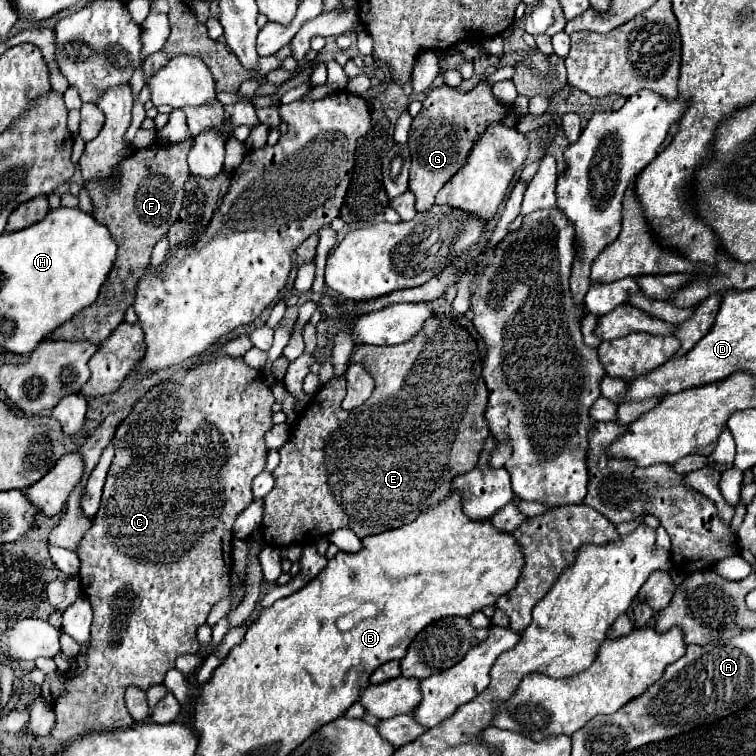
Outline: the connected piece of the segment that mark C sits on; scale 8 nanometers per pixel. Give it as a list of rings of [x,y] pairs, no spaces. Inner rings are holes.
[[[220,356],[210,362],[206,362],[200,368],[188,370],[178,380],[166,380],[158,386],[154,386],[150,392],[146,392],[130,410],[126,420],[118,426],[114,434],[114,446],[116,456],[112,460],[112,466],[108,470],[108,478],[102,492],[100,510],[96,512],[92,520],[92,528],[84,534],[84,538],[78,544],[78,556],[80,556],[80,584],[82,594],[88,596],[92,610],[94,610],[94,622],[92,622],[92,646],[88,650],[88,670],[82,676],[68,678],[66,680],[66,692],[60,700],[54,702],[54,714],[56,722],[52,728],[52,736],[60,742],[68,742],[76,736],[88,734],[88,732],[104,732],[104,730],[118,730],[118,728],[130,728],[134,724],[134,718],[126,710],[124,704],[124,692],[128,686],[138,686],[142,690],[148,690],[150,686],[162,684],[168,670],[174,668],[174,662],[180,654],[196,654],[200,650],[196,630],[206,622],[206,616],[210,614],[212,606],[226,598],[230,594],[230,570],[232,570],[232,526],[242,510],[246,510],[252,502],[252,480],[264,470],[268,448],[264,444],[264,434],[274,426],[272,422],[272,404],[276,402],[272,390],[266,386],[262,372],[250,368],[244,358],[228,358]]]

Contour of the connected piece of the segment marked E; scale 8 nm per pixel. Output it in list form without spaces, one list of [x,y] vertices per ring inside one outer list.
[[[434,316],[432,320],[426,322],[424,330],[416,334],[412,340],[392,346],[392,348],[380,348],[380,346],[366,346],[366,344],[356,344],[354,352],[350,356],[350,362],[360,362],[364,364],[366,370],[370,370],[370,376],[376,382],[374,394],[364,402],[364,406],[354,408],[354,410],[342,410],[341,403],[346,395],[345,373],[340,377],[333,377],[328,384],[324,384],[314,396],[312,402],[306,406],[306,410],[300,414],[296,424],[290,430],[288,442],[280,448],[280,464],[274,470],[274,488],[268,492],[264,498],[264,522],[262,522],[262,534],[264,542],[272,546],[290,546],[290,544],[310,544],[310,536],[328,536],[330,532],[338,528],[350,528],[356,532],[358,538],[378,534],[402,524],[412,522],[422,510],[436,506],[442,502],[446,496],[452,494],[452,480],[458,474],[464,474],[472,470],[478,464],[478,454],[482,450],[484,440],[490,436],[488,424],[484,420],[486,412],[486,402],[488,402],[488,390],[482,378],[482,360],[478,354],[476,340],[454,320],[454,318],[442,318]]]

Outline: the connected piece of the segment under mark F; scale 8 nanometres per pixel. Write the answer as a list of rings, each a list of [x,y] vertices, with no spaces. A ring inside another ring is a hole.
[[[192,138],[176,144],[150,144],[148,148],[132,152],[132,156],[122,162],[118,190],[102,188],[96,182],[84,184],[94,202],[94,218],[108,226],[118,242],[118,258],[96,302],[80,310],[72,320],[64,322],[56,332],[52,332],[50,340],[88,340],[100,344],[114,332],[116,326],[124,322],[124,312],[134,304],[140,274],[144,274],[144,268],[150,266],[154,244],[168,234],[168,228],[176,222],[176,216],[182,208],[184,184],[190,176],[186,162],[190,148]]]

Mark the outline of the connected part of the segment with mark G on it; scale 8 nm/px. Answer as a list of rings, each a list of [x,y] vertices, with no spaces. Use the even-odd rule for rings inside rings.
[[[482,80],[470,92],[458,92],[456,88],[450,88],[446,84],[430,90],[426,100],[422,102],[422,110],[412,120],[412,128],[408,132],[408,148],[412,154],[410,190],[416,196],[418,212],[426,212],[434,206],[434,198],[440,188],[464,166],[464,160],[468,160],[468,152],[474,148],[476,140],[490,124],[516,128],[514,106],[496,100],[490,82]]]

